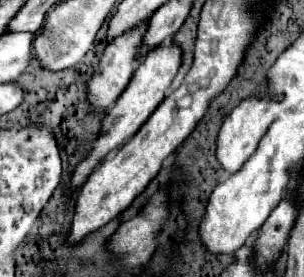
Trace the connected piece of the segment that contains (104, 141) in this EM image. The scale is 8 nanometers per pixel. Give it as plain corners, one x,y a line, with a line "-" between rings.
165,43
153,51
149,51
143,61
139,63
137,71
133,73
131,81
127,83
125,91
119,95
119,99
115,101
115,105
107,111
105,119
101,121
101,129
99,129
99,137
93,141
91,151
87,153
87,157
73,169
71,175
71,191
75,191
81,183
85,183
85,179
93,173
95,167
99,167
99,163
107,157
107,153
111,153
113,149
121,147
129,137
133,137
137,133
137,129
149,119
149,115
157,109
157,105
163,101
165,97
165,89
171,85
171,81
175,79
177,71
181,67
181,49
173,47
173,43
169,43
165,47

